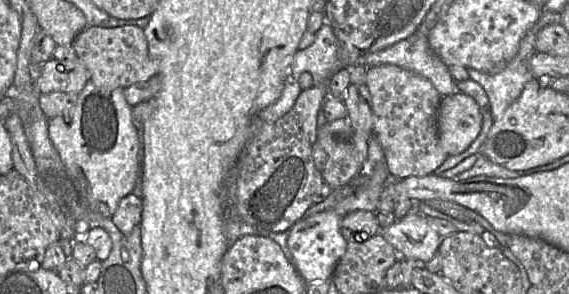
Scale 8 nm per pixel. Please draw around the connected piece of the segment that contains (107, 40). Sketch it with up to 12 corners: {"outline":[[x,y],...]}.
{"outline":[[87,26],[73,41],[90,82],[126,88],[159,73],[144,30]]}

